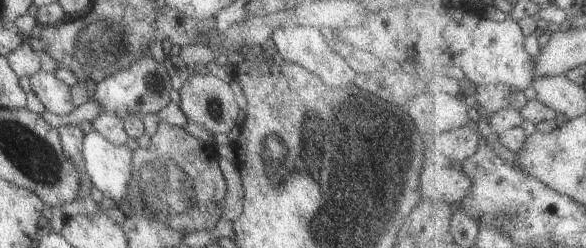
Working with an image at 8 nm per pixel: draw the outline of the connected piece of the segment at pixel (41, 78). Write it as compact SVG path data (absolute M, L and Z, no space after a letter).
M38 69L28 77L28 82L34 96L49 113L62 117L74 108L70 99L70 87L60 82L53 72Z

